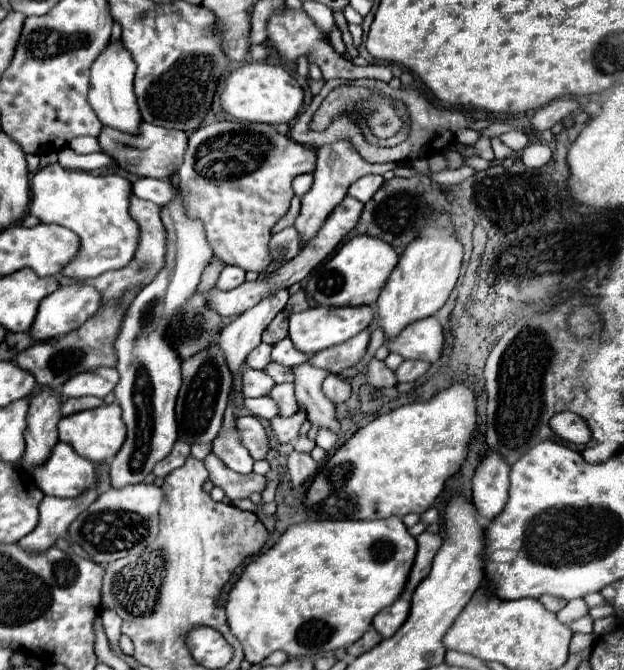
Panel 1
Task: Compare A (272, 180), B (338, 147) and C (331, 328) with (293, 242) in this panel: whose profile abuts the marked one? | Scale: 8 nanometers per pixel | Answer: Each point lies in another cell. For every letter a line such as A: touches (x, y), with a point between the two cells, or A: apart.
A: touches (267, 248)
B: touches (298, 234)
C: apart

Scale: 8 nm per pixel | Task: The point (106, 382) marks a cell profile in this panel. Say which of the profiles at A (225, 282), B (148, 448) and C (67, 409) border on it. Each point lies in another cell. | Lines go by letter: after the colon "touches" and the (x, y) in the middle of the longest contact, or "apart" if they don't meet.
A: apart
B: touches (119, 378)
C: touches (83, 396)

